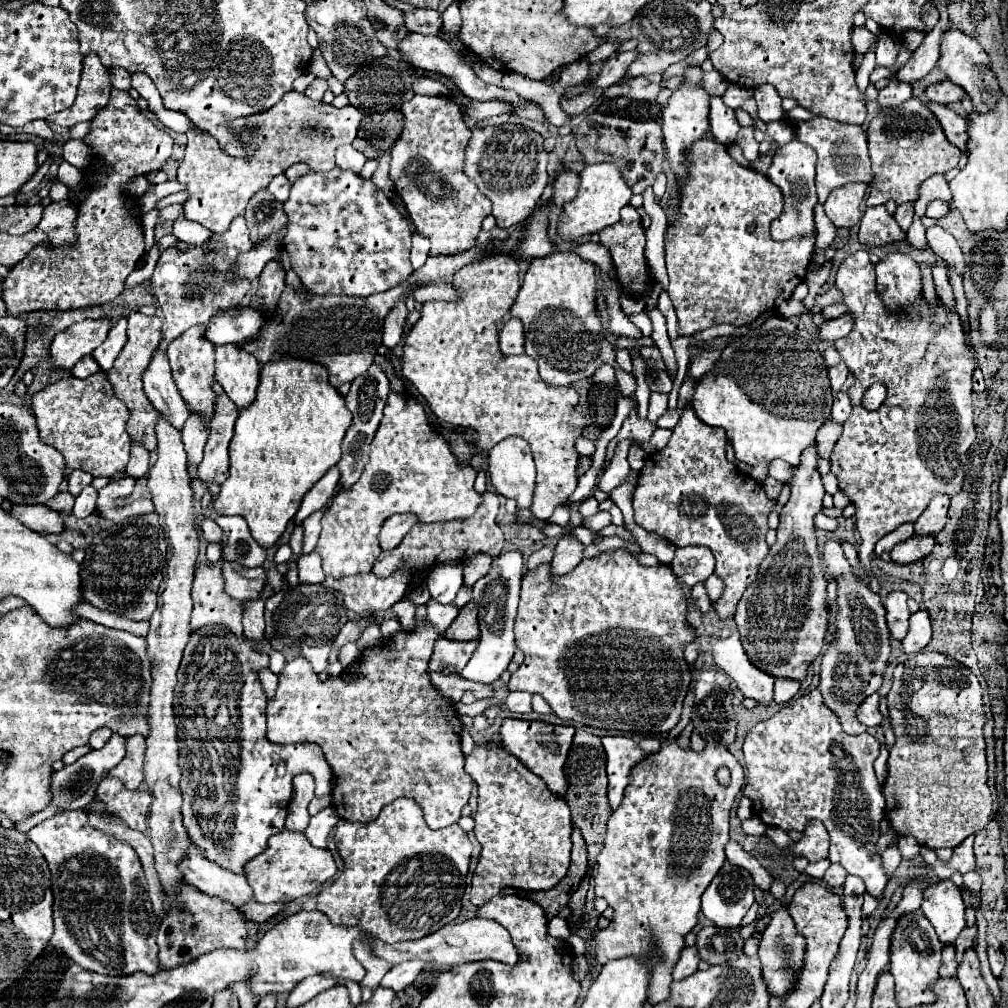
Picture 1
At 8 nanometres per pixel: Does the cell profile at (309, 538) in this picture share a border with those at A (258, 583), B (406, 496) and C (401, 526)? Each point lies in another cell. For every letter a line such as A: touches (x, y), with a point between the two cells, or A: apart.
A: apart
B: touches (320, 531)
C: apart

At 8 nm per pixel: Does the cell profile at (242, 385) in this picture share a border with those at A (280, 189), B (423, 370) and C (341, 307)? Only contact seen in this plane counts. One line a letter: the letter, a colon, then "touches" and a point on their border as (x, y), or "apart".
A: apart
B: apart
C: touches (257, 361)

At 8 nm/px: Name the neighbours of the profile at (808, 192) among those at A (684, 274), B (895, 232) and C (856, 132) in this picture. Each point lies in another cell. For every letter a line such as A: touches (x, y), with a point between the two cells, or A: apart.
A: touches (780, 214)
B: apart
C: touches (815, 162)

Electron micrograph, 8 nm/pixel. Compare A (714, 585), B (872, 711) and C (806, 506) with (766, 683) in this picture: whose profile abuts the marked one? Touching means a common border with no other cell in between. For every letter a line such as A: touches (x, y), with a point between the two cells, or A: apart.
A: apart
B: apart
C: touches (750, 659)

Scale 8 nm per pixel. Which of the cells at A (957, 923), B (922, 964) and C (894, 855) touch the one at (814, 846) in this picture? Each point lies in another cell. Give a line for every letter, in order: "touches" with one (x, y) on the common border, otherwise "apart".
A: apart
B: apart
C: apart

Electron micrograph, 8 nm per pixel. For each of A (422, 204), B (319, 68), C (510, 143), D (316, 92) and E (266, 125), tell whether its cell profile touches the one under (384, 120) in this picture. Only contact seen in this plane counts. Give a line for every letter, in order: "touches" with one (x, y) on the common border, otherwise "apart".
A: touches (402, 129)
B: apart
C: apart
D: apart
E: touches (358, 129)

